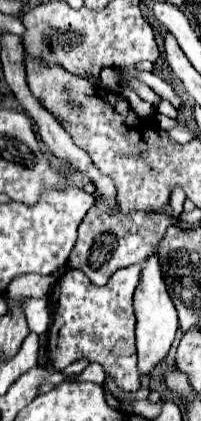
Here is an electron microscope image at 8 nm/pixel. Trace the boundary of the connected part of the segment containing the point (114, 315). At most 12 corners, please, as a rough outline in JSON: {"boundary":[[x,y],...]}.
{"boundary":[[140,265],[102,287],[56,281],[48,355],[56,371],[100,363],[140,387],[132,295]]}

